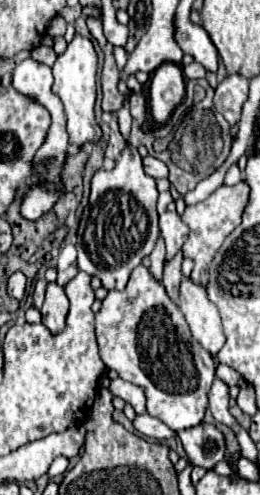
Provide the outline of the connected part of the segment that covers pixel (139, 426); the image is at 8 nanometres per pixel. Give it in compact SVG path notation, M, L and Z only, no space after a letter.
M136 414L136 418L132 420L132 424L134 424L134 428L136 428L140 434L144 434L144 436L148 436L148 438L168 440L168 438L176 436L176 432L170 430L164 422L160 422L158 418L152 418L152 416L148 416L148 414Z

